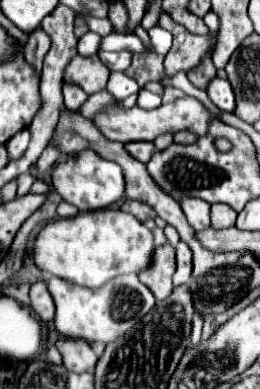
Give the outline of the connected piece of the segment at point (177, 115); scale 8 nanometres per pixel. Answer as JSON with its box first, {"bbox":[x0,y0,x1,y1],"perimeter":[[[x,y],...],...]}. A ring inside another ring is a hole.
{"bbox":[95,98,217,144],"perimeter":[[[179,98],[175,102],[169,102],[169,104],[161,104],[159,108],[155,110],[143,110],[139,106],[133,106],[131,110],[123,110],[119,102],[115,102],[113,106],[109,106],[105,112],[97,114],[95,118],[95,126],[105,134],[105,138],[109,140],[117,140],[121,144],[127,144],[127,142],[137,142],[137,140],[147,140],[147,142],[153,142],[157,136],[161,134],[177,134],[181,130],[187,130],[187,132],[193,132],[197,138],[205,136],[209,132],[209,124],[211,120],[215,120],[217,116],[211,114],[199,100],[195,98]]]}

